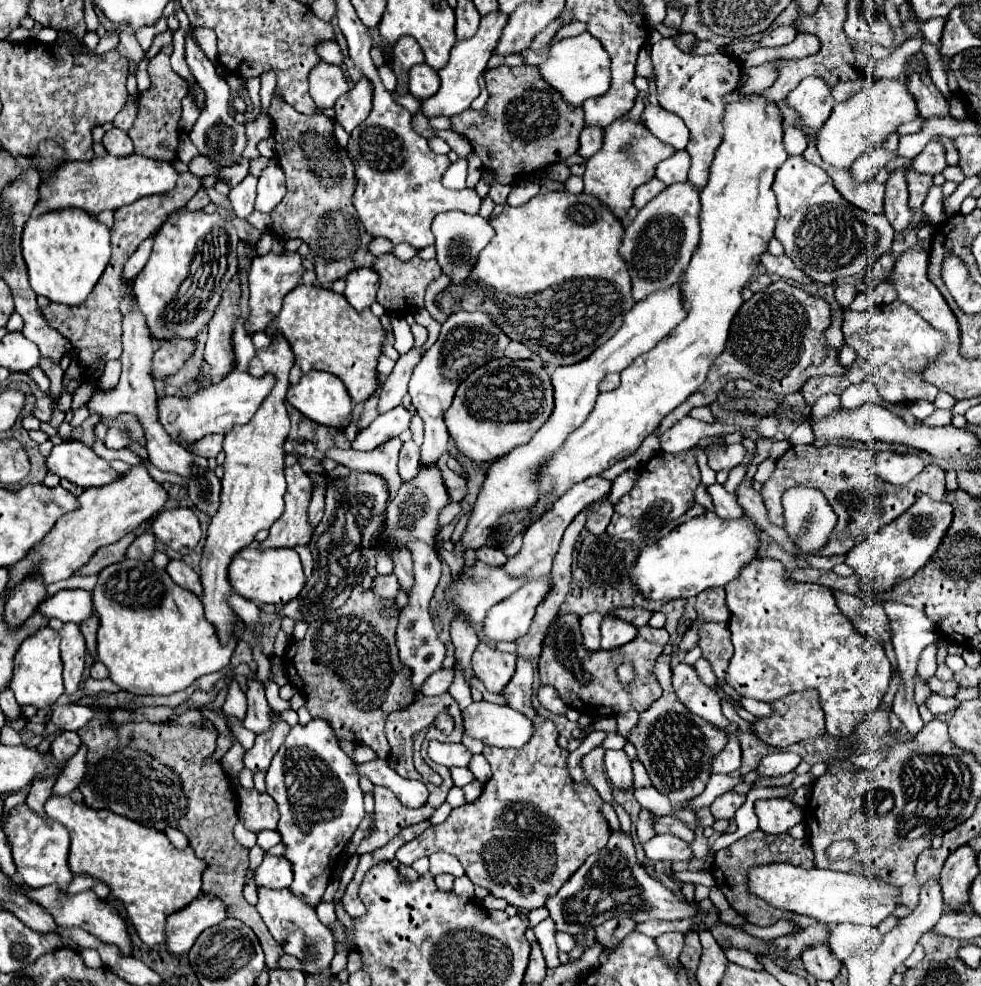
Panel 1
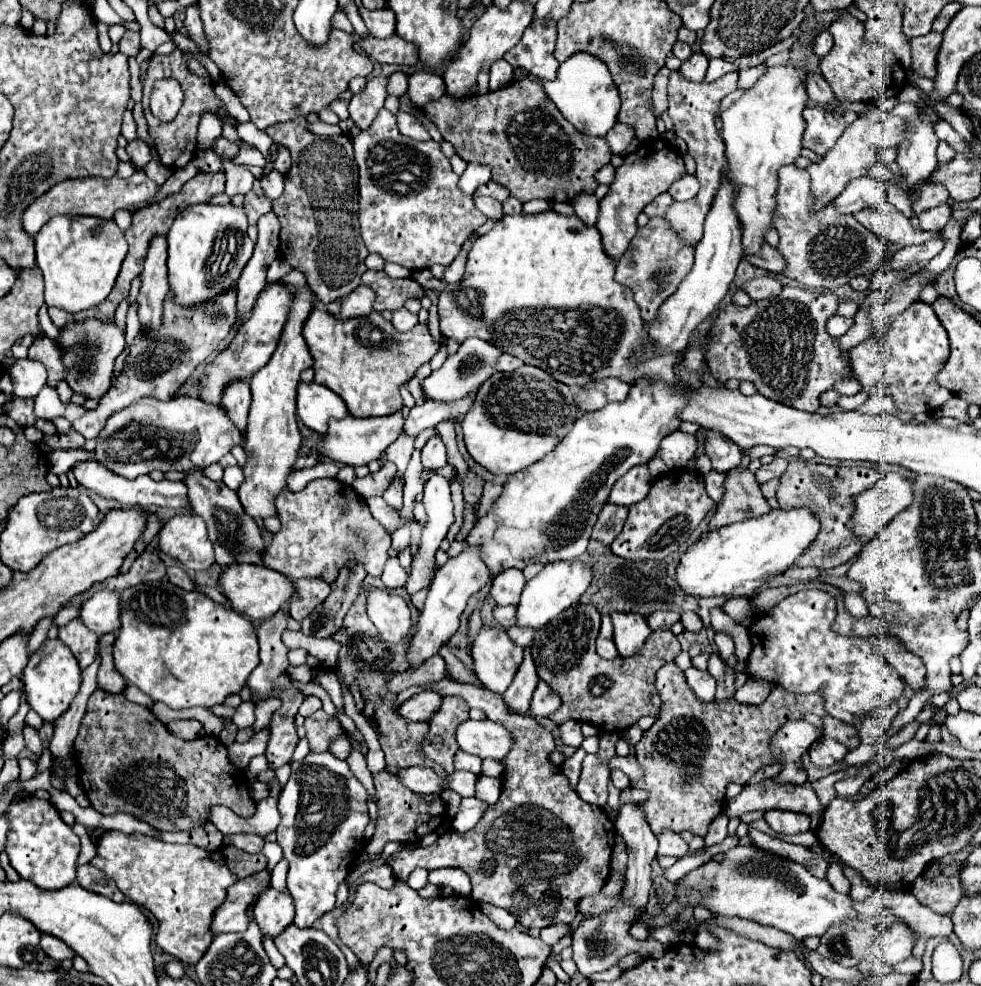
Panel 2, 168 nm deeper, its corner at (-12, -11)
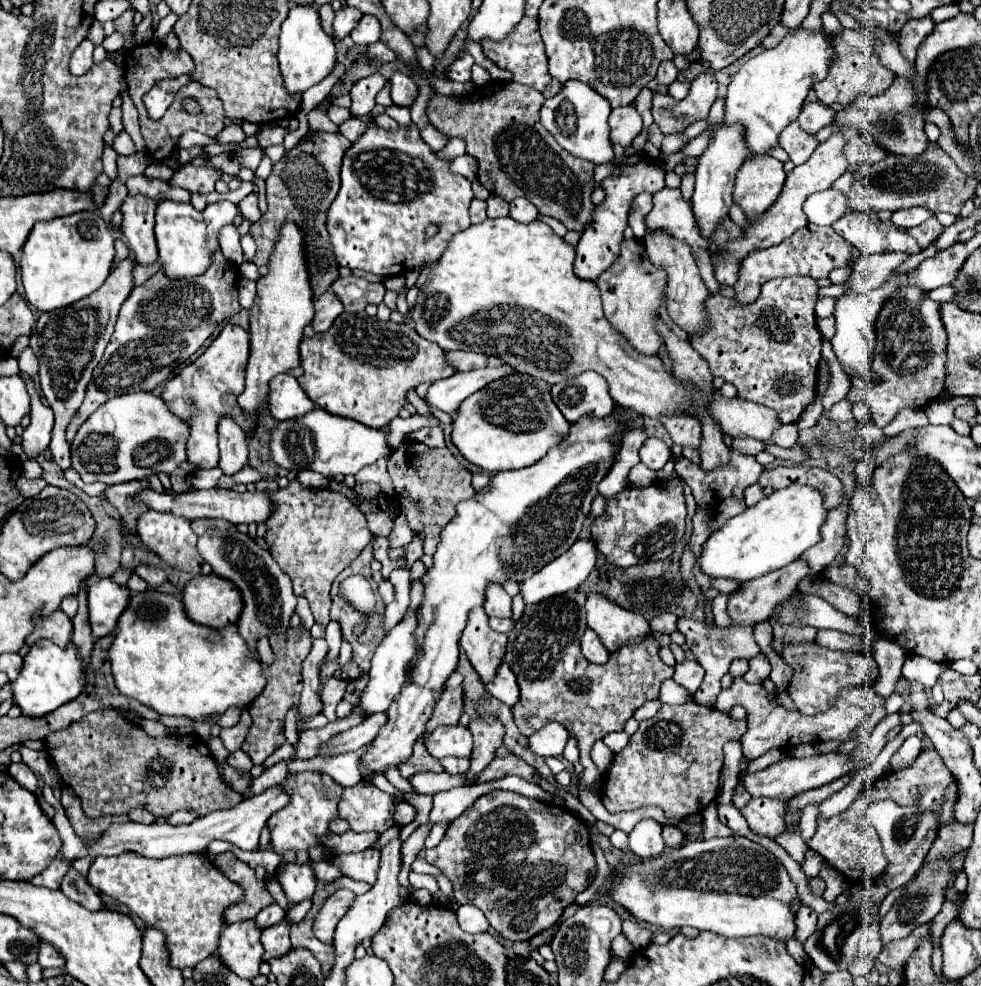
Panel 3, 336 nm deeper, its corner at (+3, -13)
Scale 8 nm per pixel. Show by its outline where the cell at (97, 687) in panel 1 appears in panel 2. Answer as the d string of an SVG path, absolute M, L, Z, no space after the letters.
M24 758L19 760L19 767L20 775L18 779L20 779L21 781L26 781L32 778L37 770L37 765L31 758Z

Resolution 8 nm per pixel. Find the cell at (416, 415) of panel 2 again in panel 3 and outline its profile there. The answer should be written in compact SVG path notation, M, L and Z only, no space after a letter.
M507 365L491 369L477 369L477 371L469 371L469 373L461 373L457 371L453 377L443 379L443 381L435 381L431 385L431 389L425 395L425 403L429 407L435 407L439 411L445 411L449 415L453 415L459 405L473 395L473 391L479 391L481 387L485 387L487 383L491 383L493 379L501 379L509 373L511 369Z

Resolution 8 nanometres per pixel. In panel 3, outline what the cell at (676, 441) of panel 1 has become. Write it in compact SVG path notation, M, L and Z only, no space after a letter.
M649 437L639 449L639 457L641 457L641 463L645 463L649 469L659 471L671 459L671 449L661 439Z

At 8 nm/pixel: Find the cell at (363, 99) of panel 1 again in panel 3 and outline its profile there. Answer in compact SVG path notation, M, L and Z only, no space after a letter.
M375 73L375 75L359 79L353 85L353 89L351 89L353 103L351 103L351 109L349 109L353 117L361 119L361 117L367 117L371 113L371 109L375 107L375 95L381 91L381 87L383 87L385 81L387 81L385 77L381 77L381 75Z

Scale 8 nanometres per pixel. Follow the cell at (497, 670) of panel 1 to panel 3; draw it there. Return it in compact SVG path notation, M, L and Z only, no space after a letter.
M483 607L473 609L461 635L461 647L465 649L473 669L479 673L483 685L495 679L497 669L505 657L505 645L507 635L497 633L489 627Z

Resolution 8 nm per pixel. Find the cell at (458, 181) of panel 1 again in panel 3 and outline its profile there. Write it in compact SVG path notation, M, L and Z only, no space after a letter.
M461 155L449 161L449 173L453 175L461 175L469 181L477 179L477 161L471 155Z

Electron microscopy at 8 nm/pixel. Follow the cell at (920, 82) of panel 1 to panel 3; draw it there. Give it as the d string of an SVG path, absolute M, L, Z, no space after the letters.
M927 15L925 19L911 19L903 25L903 29L899 31L897 35L897 41L899 41L899 49L901 49L901 55L907 59L907 61L915 61L915 55L917 55L917 49L921 45L921 41L933 31L933 19Z

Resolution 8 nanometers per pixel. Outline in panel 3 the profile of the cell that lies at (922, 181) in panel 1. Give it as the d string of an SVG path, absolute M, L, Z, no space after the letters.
M929 217L925 223L907 229L907 233L909 233L911 237L915 237L917 243L919 243L923 249L929 247L929 245L939 237L941 231L943 231L943 225L941 225L935 217Z

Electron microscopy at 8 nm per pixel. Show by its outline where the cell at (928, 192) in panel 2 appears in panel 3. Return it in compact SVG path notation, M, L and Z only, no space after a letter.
M909 207L909 209L895 211L891 221L893 221L893 225L897 225L901 229L909 229L909 227L915 227L921 221L929 219L929 217L931 217L931 211L927 207Z

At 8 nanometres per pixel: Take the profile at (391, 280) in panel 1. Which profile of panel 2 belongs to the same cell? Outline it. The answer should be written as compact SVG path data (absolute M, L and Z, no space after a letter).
M366 271L362 277L362 285L372 287L376 291L374 309L376 311L396 311L404 305L406 299L418 295L418 299L424 297L422 287L414 279L392 279L384 271Z

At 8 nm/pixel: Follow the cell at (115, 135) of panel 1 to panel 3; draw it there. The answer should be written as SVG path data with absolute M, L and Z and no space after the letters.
M121 131L121 133L115 137L113 149L115 149L119 155L133 155L133 153L135 153L135 145L133 145L131 137L129 137L125 131Z

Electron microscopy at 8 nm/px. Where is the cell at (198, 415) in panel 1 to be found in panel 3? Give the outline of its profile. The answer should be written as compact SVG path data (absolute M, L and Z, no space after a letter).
M145 391L119 395L119 397L109 399L109 403L101 405L77 431L77 435L71 443L73 469L79 471L79 475L85 483L101 481L105 485L145 479L155 473L173 473L181 463L187 461L189 433L191 433L189 421L171 413L169 405L161 397L157 397L153 393L145 393Z

